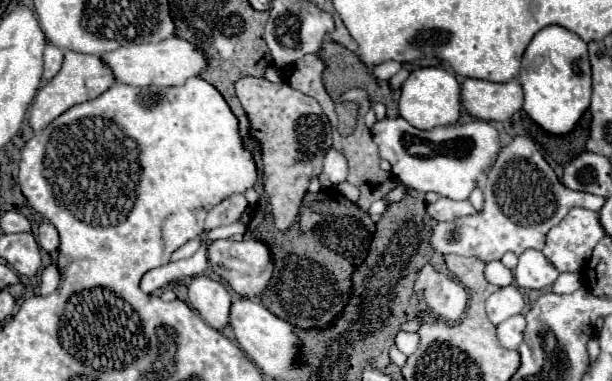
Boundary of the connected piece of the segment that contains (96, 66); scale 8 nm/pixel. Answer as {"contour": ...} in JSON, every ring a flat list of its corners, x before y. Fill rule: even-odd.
{"contour":[[66,51,64,53,64,63,62,69,58,71,58,75,54,79,50,79,36,95,34,103,30,105,30,127,38,133,42,131,46,125,50,125,58,115,62,115,66,109,96,99,98,95,102,95,104,91,108,91,112,85,116,83,114,75,110,73,110,69,100,61,98,55,84,55,84,53,76,53,76,51]]}

